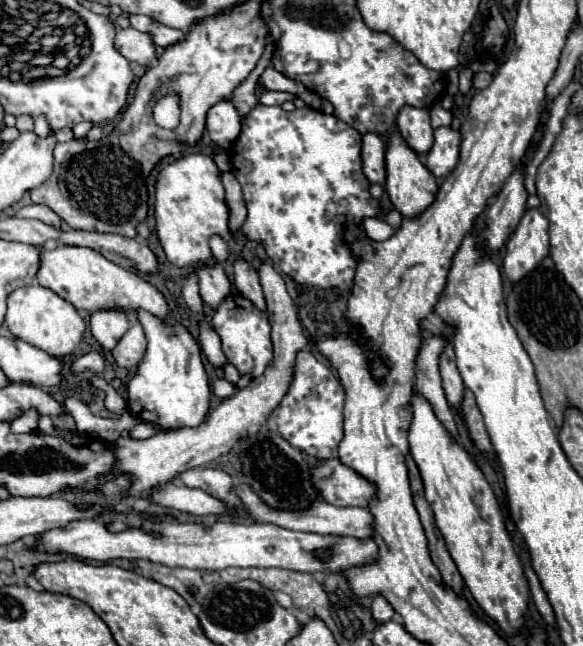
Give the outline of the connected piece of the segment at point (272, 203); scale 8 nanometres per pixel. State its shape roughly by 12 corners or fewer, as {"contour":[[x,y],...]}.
{"contour":[[258,104],[234,142],[242,234],[350,290],[380,206],[362,134]]}

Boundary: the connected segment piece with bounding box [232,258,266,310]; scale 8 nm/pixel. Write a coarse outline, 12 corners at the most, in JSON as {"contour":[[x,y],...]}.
{"contour":[[246,260],[232,264],[236,290],[266,310],[258,270]]}

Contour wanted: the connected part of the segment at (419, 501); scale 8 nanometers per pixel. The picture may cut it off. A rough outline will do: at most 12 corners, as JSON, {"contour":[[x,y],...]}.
{"contour":[[406,456],[414,506],[442,580],[462,594],[462,576],[434,524],[420,472]]}

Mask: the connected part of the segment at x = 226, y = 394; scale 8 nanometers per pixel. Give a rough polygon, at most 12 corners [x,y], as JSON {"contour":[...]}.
{"contour":[[224,378],[212,384],[218,398],[230,398],[238,388]]}

